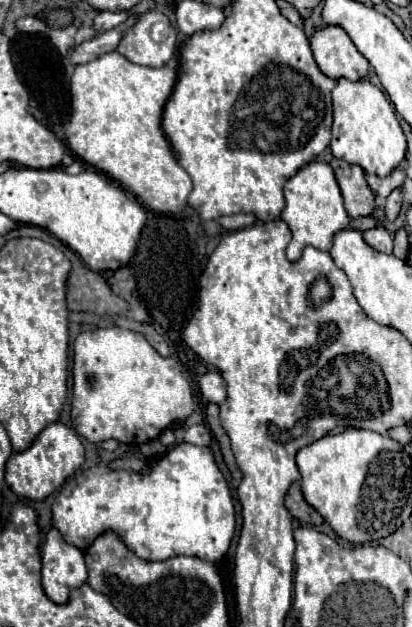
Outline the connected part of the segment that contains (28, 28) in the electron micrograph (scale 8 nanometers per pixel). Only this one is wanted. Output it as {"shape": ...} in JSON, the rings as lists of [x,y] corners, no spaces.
{"shape":[[[25,16],[25,18],[17,20],[17,30],[27,32],[27,34],[37,34],[37,32],[45,32],[47,24],[45,24],[45,20],[41,20],[37,16]]]}

